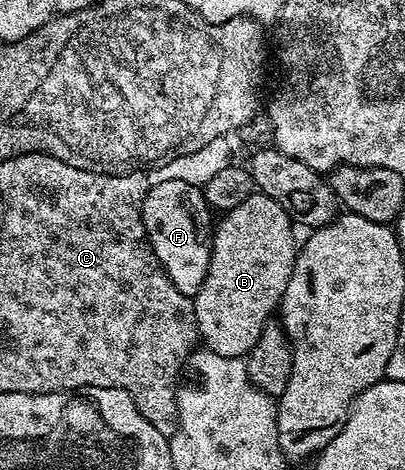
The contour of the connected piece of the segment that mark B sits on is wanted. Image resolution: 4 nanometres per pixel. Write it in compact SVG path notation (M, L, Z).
M259 190L253 191L246 202L234 206L234 210L223 213L219 217L212 233L212 253L210 266L206 270L206 278L194 297L192 305L196 315L196 330L203 347L214 354L225 358L244 358L248 351L258 342L258 334L273 319L280 307L280 299L284 297L286 286L290 282L290 274L294 270L294 262L298 251L297 229L292 219L274 202L274 198L263 196Z

